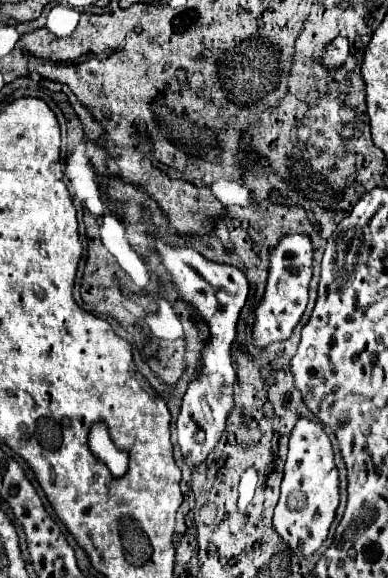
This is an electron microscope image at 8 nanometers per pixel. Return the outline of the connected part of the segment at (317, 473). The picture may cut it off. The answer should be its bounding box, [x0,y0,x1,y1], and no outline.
[273,419,339,559]

